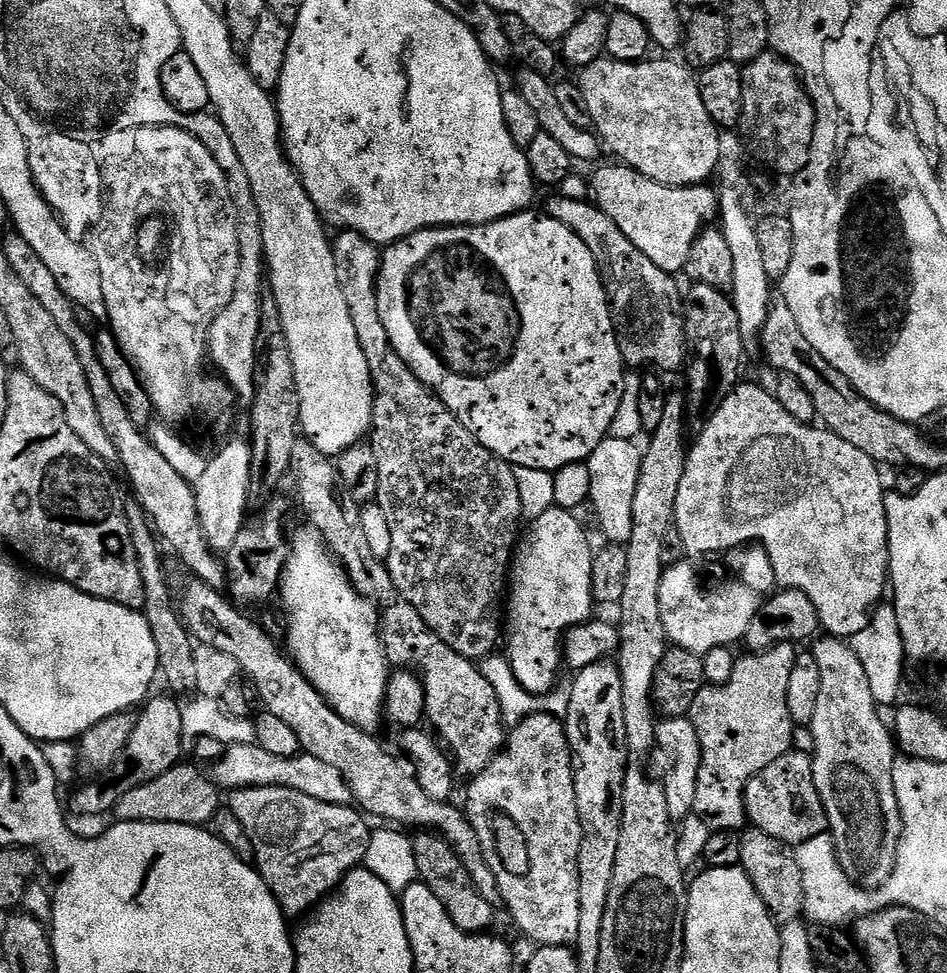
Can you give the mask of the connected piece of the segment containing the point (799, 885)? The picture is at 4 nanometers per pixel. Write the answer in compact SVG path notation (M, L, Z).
M759 830L745 831L739 867L744 869L754 890L758 890L762 902L777 921L801 919L804 911L803 876L796 861L796 852L789 845Z

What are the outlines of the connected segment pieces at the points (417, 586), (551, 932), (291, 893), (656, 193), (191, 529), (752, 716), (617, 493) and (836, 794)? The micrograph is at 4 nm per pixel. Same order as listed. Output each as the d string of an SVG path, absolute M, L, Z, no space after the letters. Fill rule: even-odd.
M340 230L335 233L334 239L332 240L332 253L334 254L334 270L338 270L338 286L342 286L342 294L346 297L346 306L350 306L350 318L354 322L354 334L358 334L358 342L362 346L362 354L366 356L366 362L369 366L369 372L372 375L372 391L374 393L372 397L372 431L370 433L370 443L372 449L374 450L374 458L378 458L378 494L375 498L375 503L382 506L382 511L386 513L386 522L390 522L390 554L387 558L388 573L390 578L394 582L397 593L404 599L406 603L410 606L414 606L414 610L418 610L418 614L422 614L422 618L426 622L426 626L434 634L438 634L438 638L446 646L450 646L458 654L462 654L467 660L473 662L479 662L486 656L493 655L497 651L496 643L501 643L502 640L502 601L506 596L506 587L504 588L504 583L509 583L510 580L510 565L514 560L514 549L518 544L518 537L522 532L522 517L520 511L522 510L522 502L518 502L518 482L516 481L516 469L512 467L511 464L507 464L502 458L498 458L490 450L486 450L486 446L482 446L478 442L478 438L474 438L474 434L470 434L470 430L466 430L466 426L462 426L462 422L458 422L458 418L454 418L454 414L443 404L434 393L428 391L428 387L422 383L422 381L413 374L412 371L406 366L406 362L402 362L402 358L398 358L398 354L393 350L390 338L386 334L386 326L382 326L382 318L378 318L378 298L376 297L376 279L380 273L380 257L382 255L381 249L377 245L371 244L365 236L358 234L357 232L350 232L347 230Z
M540 712L537 716L528 716L522 723L515 725L516 732L507 737L506 747L501 751L499 756L495 756L492 760L492 765L485 772L479 773L478 780L484 783L484 796L490 803L496 804L496 812L500 816L505 816L503 819L513 824L518 829L519 835L524 836L524 866L522 870L512 868L508 856L502 849L496 848L487 853L486 859L489 867L492 868L493 874L496 876L497 891L502 892L502 898L506 902L517 926L532 940L535 945L544 947L546 945L562 945L569 947L575 943L579 927L579 911L581 910L581 898L579 891L581 884L579 882L578 860L580 843L583 841L582 828L579 826L578 806L575 805L574 792L574 774L572 773L572 752L568 747L567 734L565 725L561 723L555 715L547 712Z
M277 784L257 788L238 788L229 796L232 797L229 800L227 797L227 807L238 818L238 822L246 826L246 834L254 846L256 855L254 867L274 894L285 917L293 918L292 916L300 915L303 917L329 892L336 889L352 869L359 869L363 865L364 855L368 849L370 827L368 828L367 824L369 821L355 807L318 802L318 798L310 798L310 794L298 794L297 791Z
M612 162L609 168L600 168L592 180L592 188L596 191L595 207L605 212L662 270L680 274L687 269L688 255L694 242L705 226L711 225L718 216L718 192L708 184L692 184L689 188L666 186L662 182L654 182L646 178L646 174L638 174L638 170L629 168L619 162Z
M12 230L8 234L2 244L6 262L14 266L14 274L22 278L22 283L34 293L34 298L38 298L38 302L42 302L50 318L54 318L54 323L62 329L62 334L70 338L82 362L82 370L86 372L86 382L90 382L90 394L94 394L94 407L98 410L98 419L102 422L110 442L114 442L114 450L118 452L120 459L119 467L124 468L124 476L132 487L131 495L140 505L140 510L148 515L148 520L152 523L157 537L165 545L168 543L172 547L173 554L192 571L191 575L195 579L211 588L223 589L226 584L224 562L206 542L206 534L198 518L198 502L193 481L182 478L182 474L178 474L178 470L174 470L174 466L166 462L162 450L156 448L144 432L145 429L130 418L127 403L122 398L118 398L118 394L114 394L114 388L110 386L110 378L106 378L106 370L102 370L100 359L96 357L96 343L93 335L90 332L88 334L87 330L76 321L76 316L78 317L76 305L70 298L66 298L66 294L62 294L62 286L58 286L54 274L50 274L46 262L38 258L38 253L32 249L30 242L26 242L26 238L22 238L19 232Z
M781 642L766 652L747 655L737 659L725 684L701 688L690 713L701 753L693 815L702 818L712 832L745 827L745 788L757 773L791 751L796 729L788 712L786 689L790 687L790 670L794 670L798 655L797 645Z
M605 438L586 461L590 470L590 508L596 511L596 520L604 531L605 541L616 546L627 545L634 530L634 498L644 462L644 453L636 440Z
M825 635L823 639L817 639L814 647L816 661L826 678L822 682L822 690L818 690L818 710L814 710L810 725L816 747L815 752L811 753L812 773L824 803L824 812L828 815L828 832L836 843L835 858L853 883L863 888L876 888L892 876L900 849L902 821L898 798L888 794L884 800L884 788L886 792L892 787L892 765L898 759L898 748L889 725L884 725L876 713L878 705L870 694L866 670L862 670L862 662L858 662L858 654L854 654L851 643L830 635Z

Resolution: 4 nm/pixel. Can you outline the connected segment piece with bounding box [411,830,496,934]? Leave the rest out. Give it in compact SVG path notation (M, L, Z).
M420 830L415 834L417 836L413 835L411 842L419 879L426 886L430 886L430 890L434 890L438 902L442 902L442 906L446 906L446 914L450 914L450 918L454 918L454 926L458 926L464 932L487 933L491 929L488 927L496 920L496 912L492 909L491 902L484 897L487 895L482 891L480 885L474 882L470 870L463 864L462 858L444 837L435 831Z

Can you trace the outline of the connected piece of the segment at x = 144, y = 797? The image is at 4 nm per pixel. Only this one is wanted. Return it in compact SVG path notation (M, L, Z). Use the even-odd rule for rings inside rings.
M181 762L166 774L146 782L146 786L134 786L130 794L122 794L116 803L114 816L125 824L195 824L211 825L216 813L222 808L221 789L207 771L199 772L192 764Z

